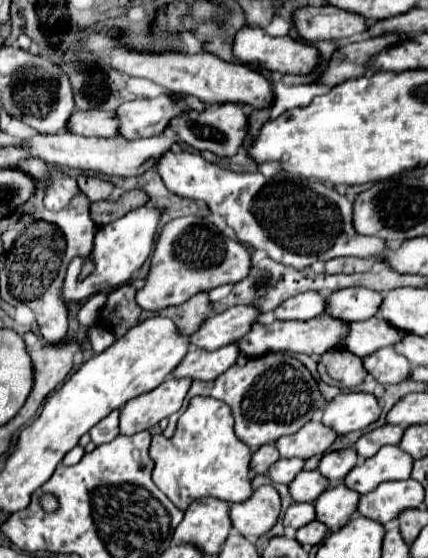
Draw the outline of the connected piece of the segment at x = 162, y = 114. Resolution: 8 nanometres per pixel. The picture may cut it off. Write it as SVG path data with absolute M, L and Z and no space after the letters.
M158 96L154 100L132 100L118 106L118 136L124 136L126 140L138 140L138 138L150 138L158 136L168 122L186 108L202 110L204 102L198 98L188 100L174 100L170 96Z

